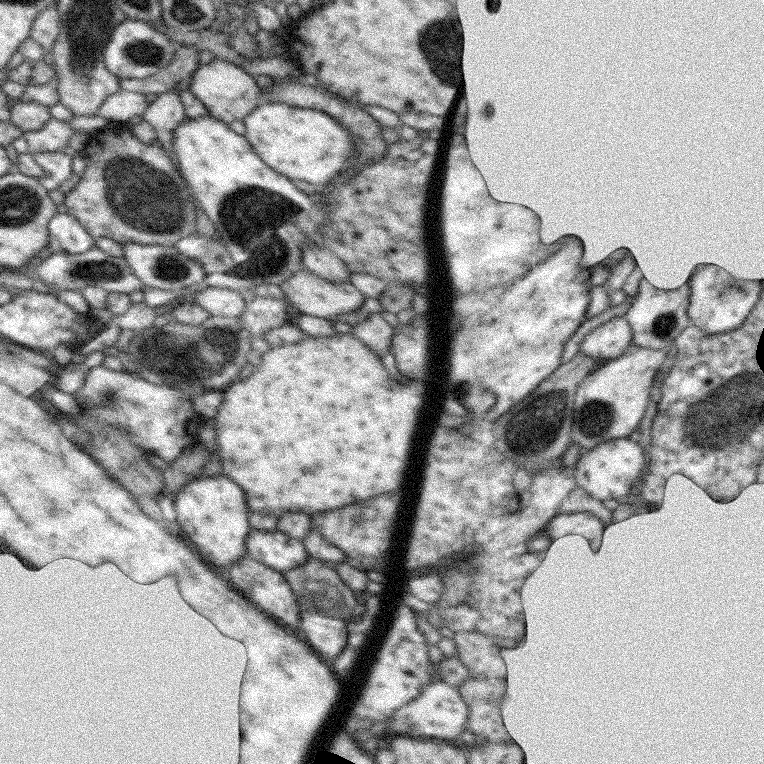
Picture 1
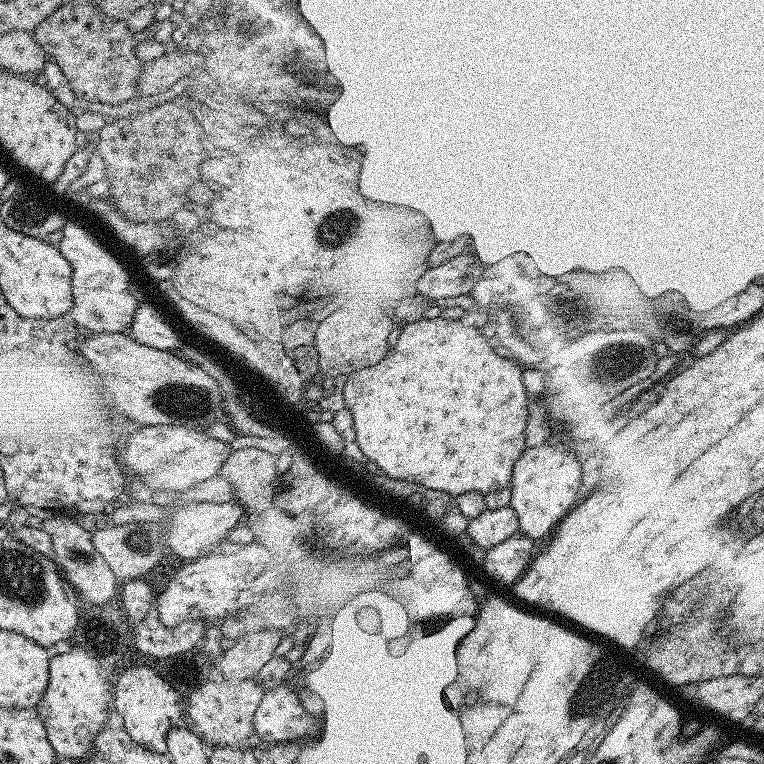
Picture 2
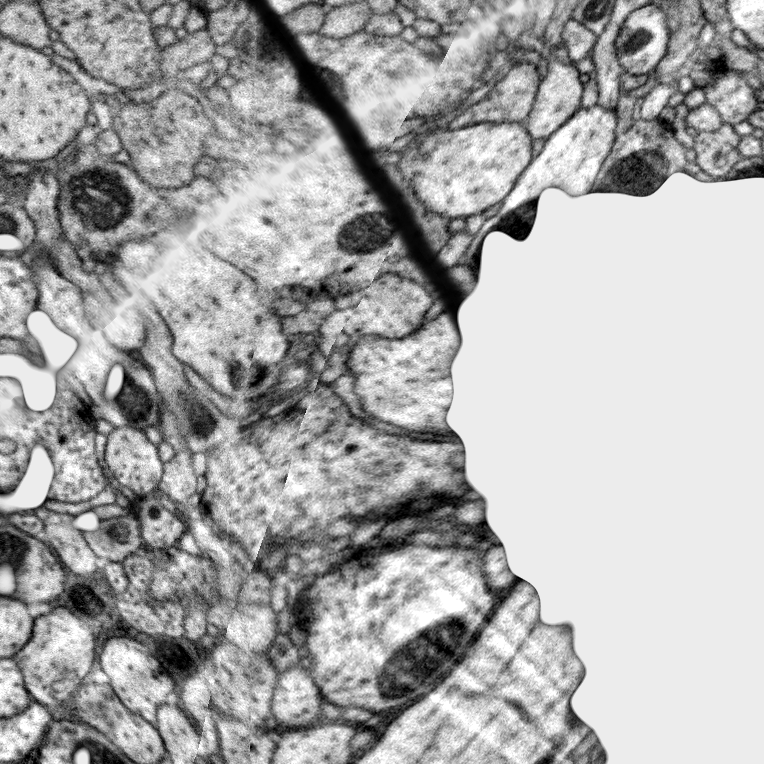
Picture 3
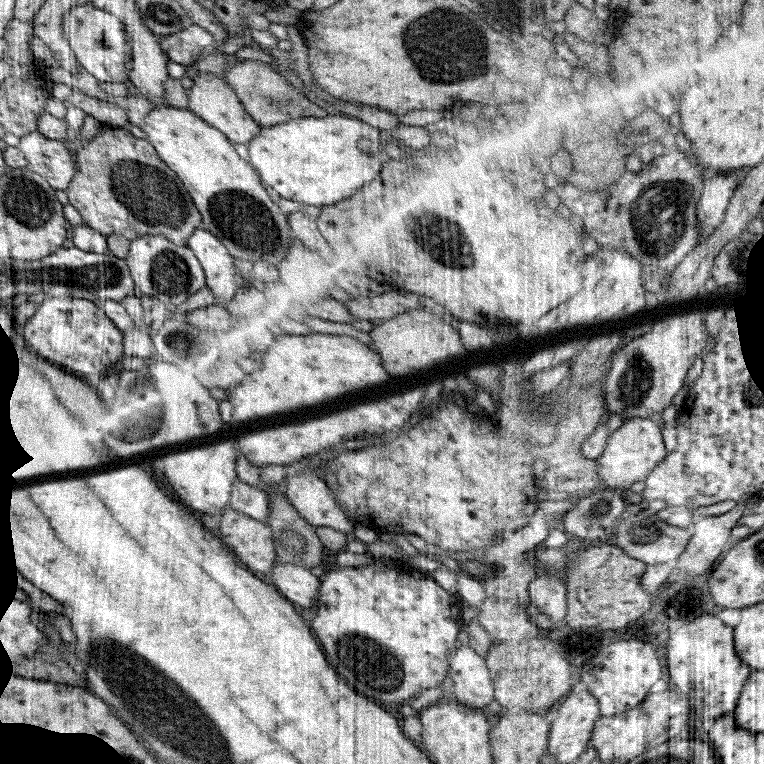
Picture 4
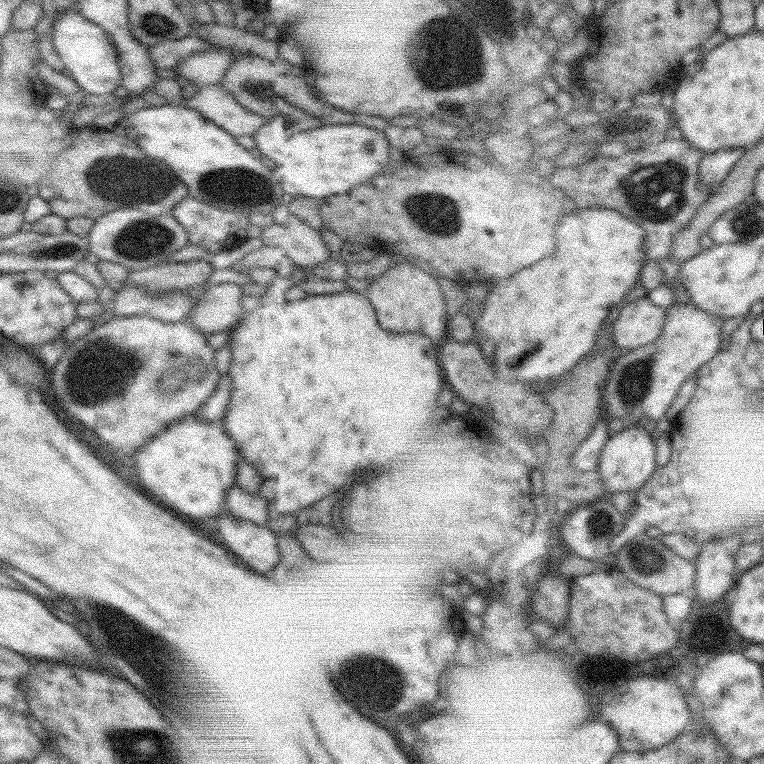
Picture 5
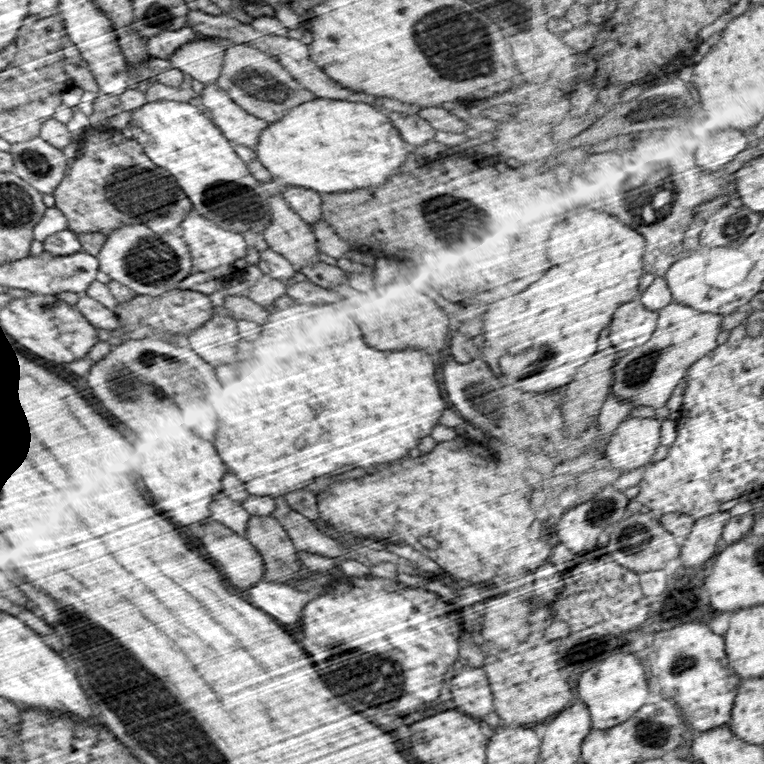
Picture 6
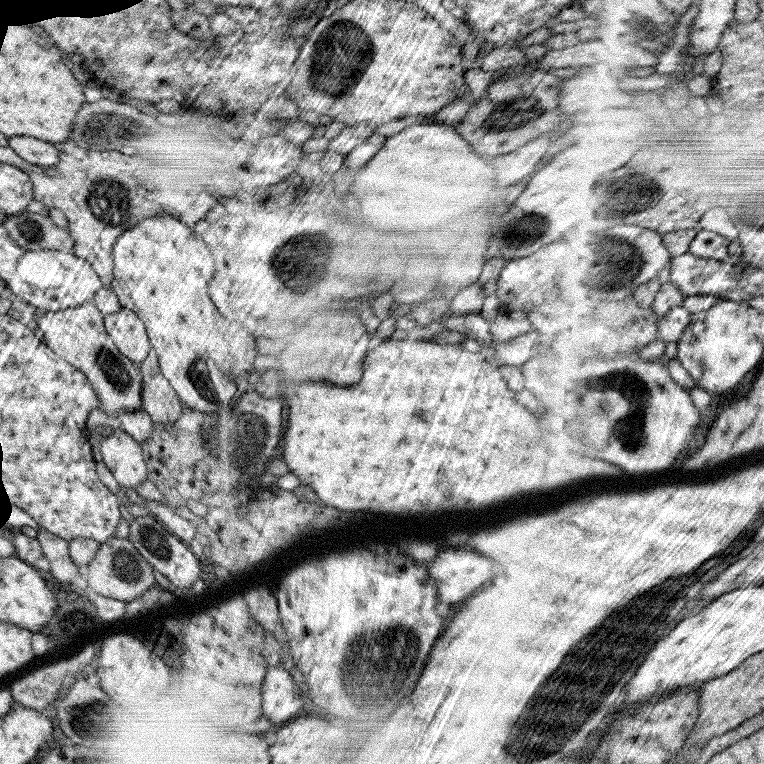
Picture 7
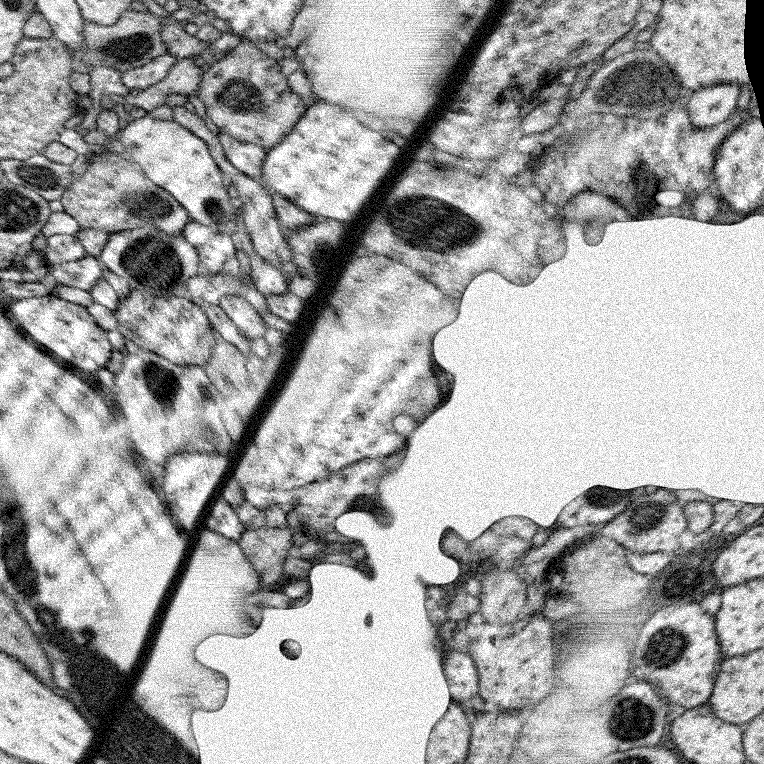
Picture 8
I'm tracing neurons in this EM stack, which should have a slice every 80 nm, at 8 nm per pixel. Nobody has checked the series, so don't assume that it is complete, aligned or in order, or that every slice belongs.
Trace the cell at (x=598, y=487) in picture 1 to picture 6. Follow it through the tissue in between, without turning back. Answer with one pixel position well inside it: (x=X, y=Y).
(x=632, y=444)

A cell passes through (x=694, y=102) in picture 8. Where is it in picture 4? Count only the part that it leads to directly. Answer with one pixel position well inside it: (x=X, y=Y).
(x=718, y=190)

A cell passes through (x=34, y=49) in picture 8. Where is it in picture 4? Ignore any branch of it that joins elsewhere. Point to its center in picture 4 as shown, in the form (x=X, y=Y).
(x=15, y=101)

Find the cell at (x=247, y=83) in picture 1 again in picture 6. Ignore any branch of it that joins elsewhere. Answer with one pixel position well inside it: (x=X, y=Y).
(x=239, y=128)

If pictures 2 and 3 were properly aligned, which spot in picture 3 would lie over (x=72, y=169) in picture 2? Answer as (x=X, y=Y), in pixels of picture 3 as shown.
(x=80, y=141)

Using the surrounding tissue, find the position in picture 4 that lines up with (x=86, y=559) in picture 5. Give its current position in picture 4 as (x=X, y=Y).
(x=89, y=562)

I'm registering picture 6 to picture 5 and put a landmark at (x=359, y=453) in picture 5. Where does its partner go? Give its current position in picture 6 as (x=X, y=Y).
(x=342, y=455)

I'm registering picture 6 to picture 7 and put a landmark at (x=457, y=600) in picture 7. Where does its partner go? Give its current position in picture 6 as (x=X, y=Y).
(x=281, y=621)

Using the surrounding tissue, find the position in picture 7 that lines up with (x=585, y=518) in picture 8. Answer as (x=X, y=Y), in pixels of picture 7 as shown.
(x=174, y=574)

